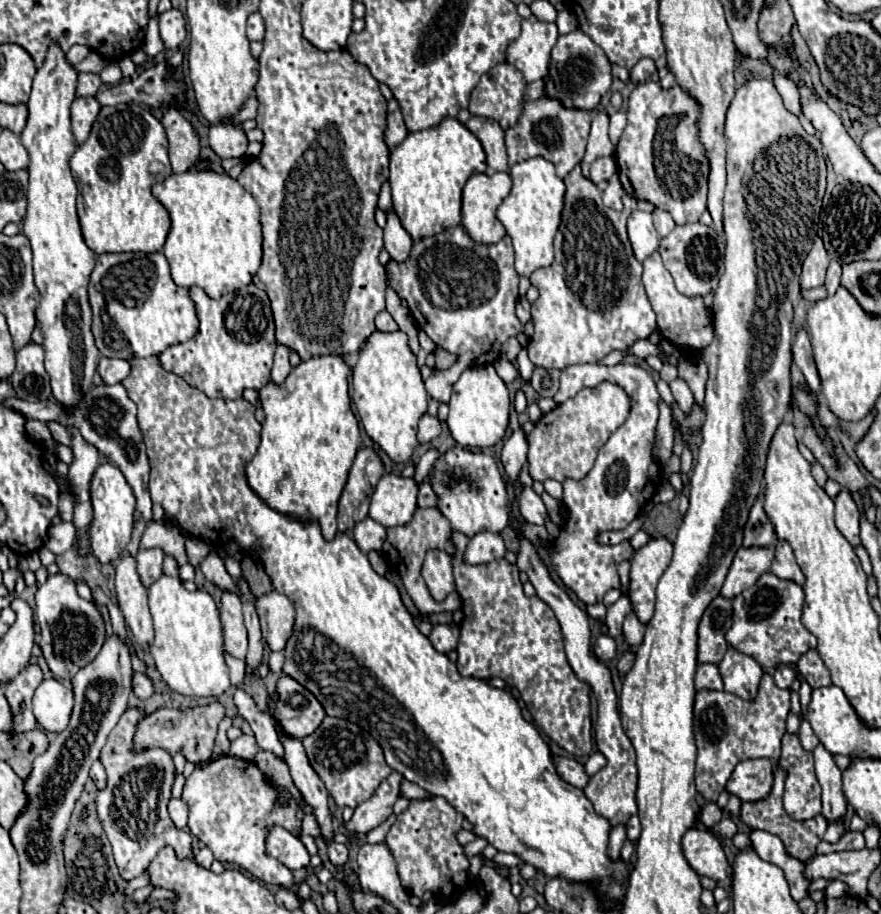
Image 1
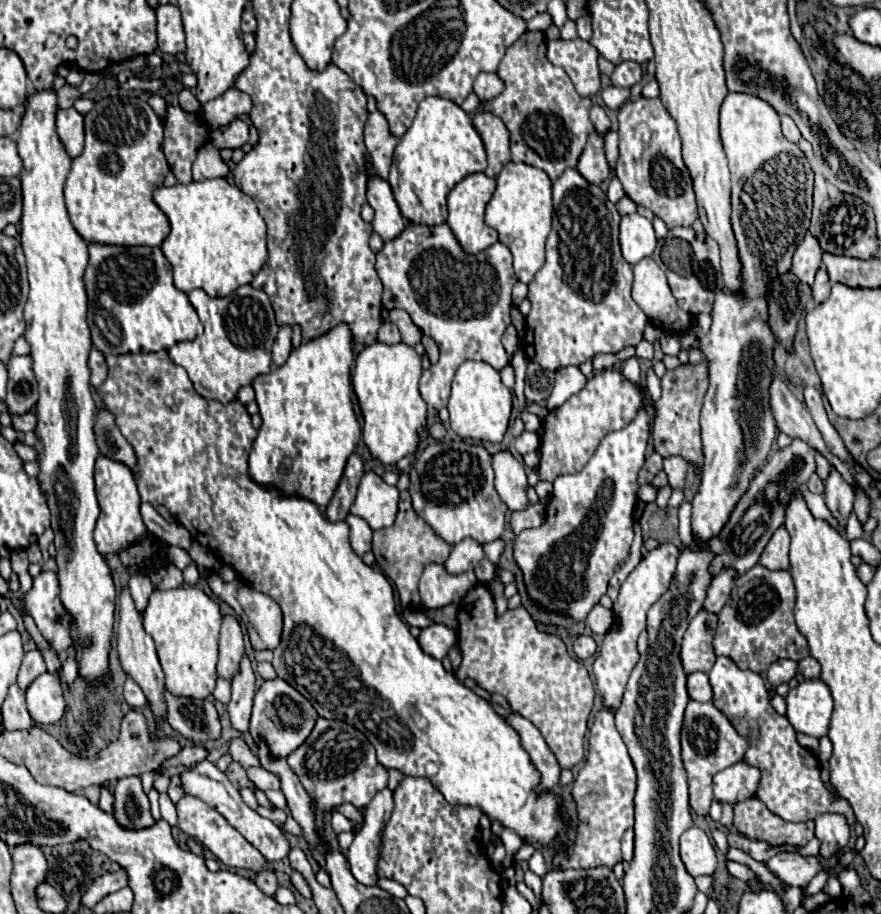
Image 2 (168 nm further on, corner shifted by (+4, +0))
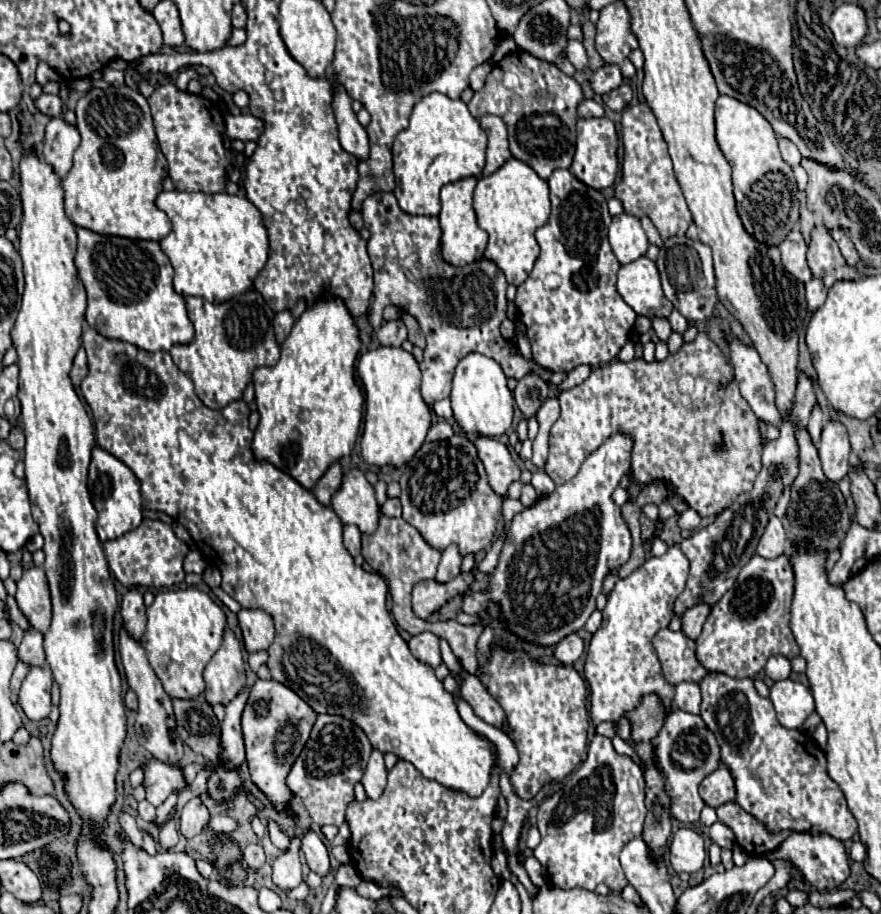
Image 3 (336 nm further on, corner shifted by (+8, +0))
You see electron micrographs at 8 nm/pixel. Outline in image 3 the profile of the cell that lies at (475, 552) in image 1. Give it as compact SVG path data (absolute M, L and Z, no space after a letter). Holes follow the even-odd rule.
M451 544L449 548L445 548L443 556L441 556L441 562L439 562L439 570L437 570L435 580L437 582L449 582L455 576L459 576L461 562L463 562L463 554L459 552L459 548L455 544Z

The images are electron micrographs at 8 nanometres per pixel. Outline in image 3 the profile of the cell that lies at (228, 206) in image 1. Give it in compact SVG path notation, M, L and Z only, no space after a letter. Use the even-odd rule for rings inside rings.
M163 190L155 204L171 220L171 232L159 244L175 270L173 288L177 294L223 302L253 288L255 276L269 258L269 236L261 212L245 196Z

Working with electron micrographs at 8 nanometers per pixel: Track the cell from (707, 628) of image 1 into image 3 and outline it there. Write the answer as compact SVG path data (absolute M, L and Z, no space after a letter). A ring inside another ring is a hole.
M659 630L653 638L653 648L663 666L665 680L673 686L683 680L699 682L707 674L705 666L695 656L695 640L687 638L681 630Z

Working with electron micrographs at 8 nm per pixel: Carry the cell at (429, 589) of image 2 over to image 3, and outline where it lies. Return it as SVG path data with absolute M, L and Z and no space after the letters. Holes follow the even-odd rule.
M473 568L469 572L461 572L455 580L445 582L445 584L437 582L437 580L421 580L413 588L413 612L425 620L451 598L467 594L475 580L475 572L477 572L477 568Z

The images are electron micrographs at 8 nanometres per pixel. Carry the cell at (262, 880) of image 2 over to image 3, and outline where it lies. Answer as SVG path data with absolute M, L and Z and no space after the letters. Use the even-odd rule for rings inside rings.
M259 844L247 846L243 852L243 858L245 858L245 864L251 872L257 872L265 864L265 854L263 854L263 848Z

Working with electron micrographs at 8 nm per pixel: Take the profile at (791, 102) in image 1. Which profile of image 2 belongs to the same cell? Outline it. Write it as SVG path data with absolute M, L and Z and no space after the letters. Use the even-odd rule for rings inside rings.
M781 116L781 126L783 126L783 136L785 136L787 140L791 140L793 144L799 144L801 132L797 130L795 122L793 122L789 116Z

